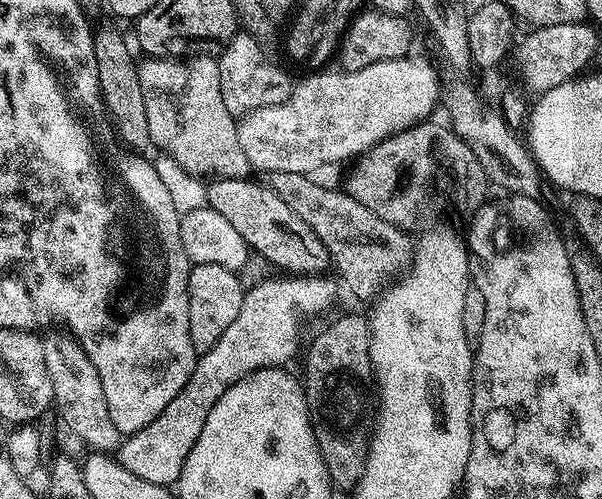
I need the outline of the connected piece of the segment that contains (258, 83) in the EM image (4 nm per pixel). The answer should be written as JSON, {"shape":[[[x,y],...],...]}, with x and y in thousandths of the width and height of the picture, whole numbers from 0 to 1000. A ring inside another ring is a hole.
{"shape":[[[390,68],[379,86],[370,88],[360,110],[360,124],[367,146],[367,194],[392,234],[447,210],[467,210],[467,202],[483,190],[487,158],[457,128],[462,124],[439,104],[417,70]]]}

